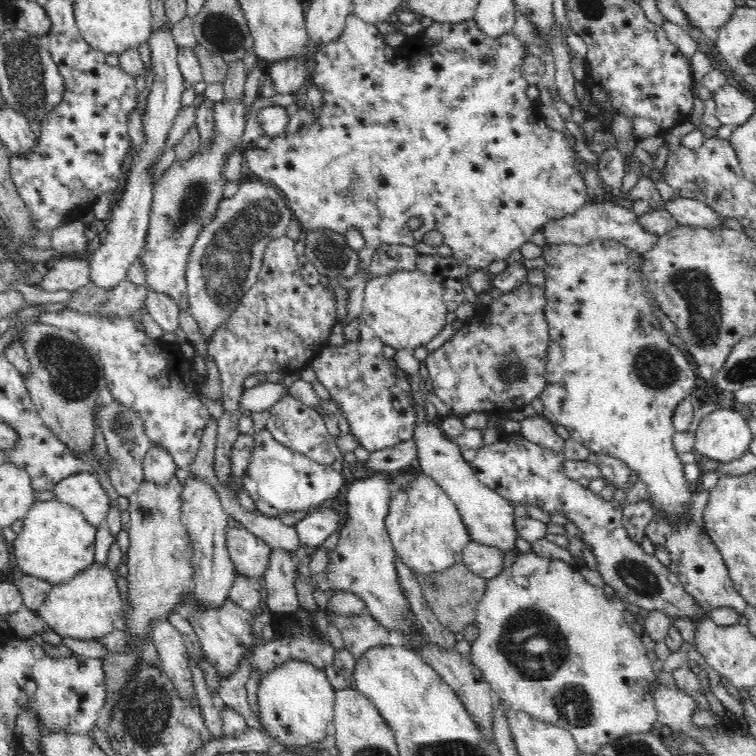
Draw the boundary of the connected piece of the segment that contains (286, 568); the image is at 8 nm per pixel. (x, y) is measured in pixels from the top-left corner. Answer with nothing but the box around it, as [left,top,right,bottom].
[264,549,299,614]

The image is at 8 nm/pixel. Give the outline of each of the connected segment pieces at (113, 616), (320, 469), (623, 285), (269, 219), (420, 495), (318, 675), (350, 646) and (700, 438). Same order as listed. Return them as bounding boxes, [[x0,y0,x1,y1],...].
[[36,563,125,639],[241,428,345,517],[541,236,698,523],[185,179,294,346],[385,474,470,576],[258,660,336,746],[328,615,388,659],[694,406,753,463]]

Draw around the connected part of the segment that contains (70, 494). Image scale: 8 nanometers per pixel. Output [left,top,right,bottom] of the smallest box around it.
[51,471,109,526]

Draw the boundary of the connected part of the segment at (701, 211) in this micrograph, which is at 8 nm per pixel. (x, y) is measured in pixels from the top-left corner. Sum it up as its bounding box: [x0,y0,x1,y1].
[665,199,726,229]

